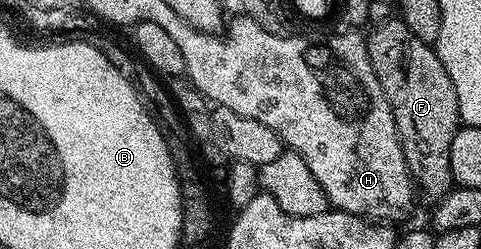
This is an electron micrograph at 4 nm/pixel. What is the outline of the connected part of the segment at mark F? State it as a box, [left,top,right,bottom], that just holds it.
[366,17,461,201]

